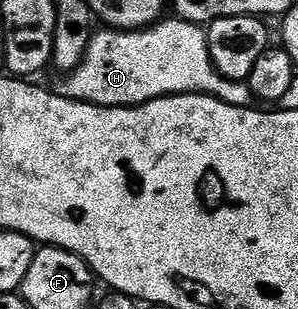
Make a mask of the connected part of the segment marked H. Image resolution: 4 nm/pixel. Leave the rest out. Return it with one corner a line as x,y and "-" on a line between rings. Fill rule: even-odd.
177,16
163,17
137,30
99,29
90,39
80,64
63,78
66,79
56,86
56,92
61,98
90,102
94,106
143,106
145,102
167,98
170,94
207,94
233,106
250,106
255,101
254,94
246,82
228,80
220,76
210,59
206,30

